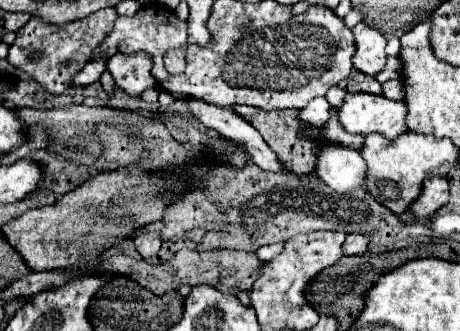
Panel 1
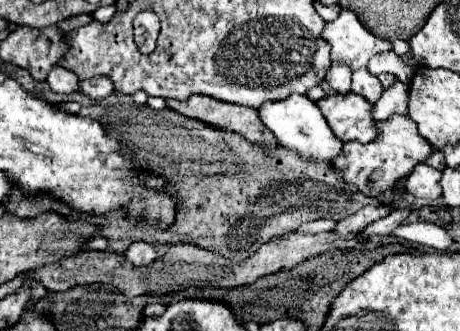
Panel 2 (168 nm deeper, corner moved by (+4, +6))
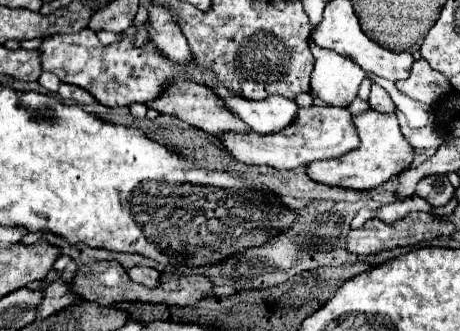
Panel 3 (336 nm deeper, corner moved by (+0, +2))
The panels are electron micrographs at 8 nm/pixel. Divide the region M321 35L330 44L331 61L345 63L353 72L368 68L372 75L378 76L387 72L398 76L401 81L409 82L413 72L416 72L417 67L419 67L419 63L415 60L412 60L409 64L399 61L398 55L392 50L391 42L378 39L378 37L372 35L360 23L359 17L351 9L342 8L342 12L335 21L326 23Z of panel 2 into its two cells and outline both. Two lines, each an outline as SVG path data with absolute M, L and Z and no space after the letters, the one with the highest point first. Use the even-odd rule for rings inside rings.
M342 8L342 12L335 21L326 23L321 35L324 40L330 44L331 61L345 63L353 72L358 71L358 69L367 68L368 61L377 53L392 50L393 48L391 42L378 39L378 37L372 35L372 33L360 23L356 13L347 8Z
M393 50L377 53L368 61L368 71L372 75L380 75L382 73L391 73L398 76L401 81L409 82L413 72L416 72L419 63L412 60L409 64L399 61L398 55Z

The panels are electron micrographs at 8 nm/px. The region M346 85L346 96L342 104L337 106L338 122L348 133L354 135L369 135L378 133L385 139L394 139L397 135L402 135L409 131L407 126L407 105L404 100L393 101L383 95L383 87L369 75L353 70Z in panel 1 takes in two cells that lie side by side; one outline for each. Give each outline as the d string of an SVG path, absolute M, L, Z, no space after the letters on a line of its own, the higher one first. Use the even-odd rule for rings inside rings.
M353 70L348 78L348 85L345 91L355 93L369 93L370 95L383 95L383 87L375 79L369 75L363 75L362 72Z
M347 92L337 106L337 114L340 125L354 135L378 133L385 139L394 139L409 131L406 102L393 101L385 95Z

